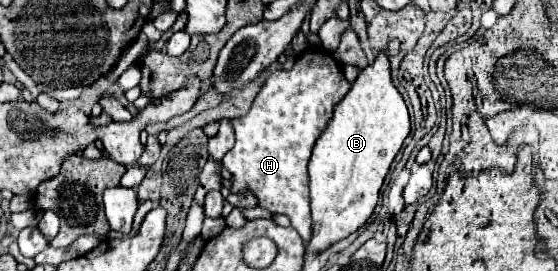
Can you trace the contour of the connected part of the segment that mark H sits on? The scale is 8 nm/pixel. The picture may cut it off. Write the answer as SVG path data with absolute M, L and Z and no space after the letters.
M307 50L307 52L299 54L295 66L293 66L289 72L285 72L285 70L275 70L275 72L271 72L269 78L265 80L265 84L261 86L259 94L255 96L253 106L249 108L249 112L233 120L233 130L235 130L235 138L237 138L237 140L235 140L235 146L233 146L233 148L223 156L223 160L221 160L223 168L227 168L227 170L233 174L233 180L231 180L233 186L231 186L231 190L233 190L233 192L241 192L243 188L249 188L249 190L257 196L259 206L267 208L271 214L287 214L289 220L291 220L291 226L297 230L304 243L309 241L309 176L307 176L307 162L309 162L309 156L311 156L311 150L313 150L313 144L315 144L317 136L323 132L325 124L327 124L329 118L331 118L331 112L333 112L335 104L349 92L349 88L351 88L351 84L345 80L343 68L337 64L337 60L335 60L329 52L323 54L321 50Z

